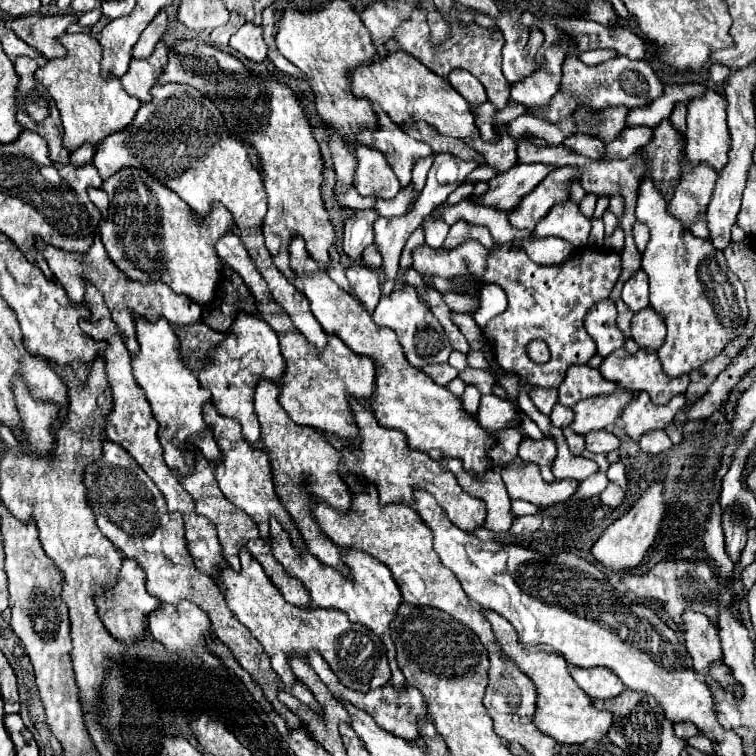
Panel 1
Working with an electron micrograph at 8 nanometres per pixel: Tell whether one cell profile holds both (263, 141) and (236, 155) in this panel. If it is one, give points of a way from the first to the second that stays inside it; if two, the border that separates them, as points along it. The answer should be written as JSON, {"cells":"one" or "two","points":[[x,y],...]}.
{"cells":"two","points":[[195,88],[202,91],[204,95],[207,95],[215,102],[225,117],[226,127],[242,141]]}

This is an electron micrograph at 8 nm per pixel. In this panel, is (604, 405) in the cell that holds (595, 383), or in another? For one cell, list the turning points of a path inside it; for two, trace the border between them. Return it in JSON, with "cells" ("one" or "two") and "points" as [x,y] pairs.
{"cells":"two","points":[[572,408],[576,403],[579,403],[581,400],[595,396],[612,394],[613,392],[616,392],[617,390],[623,388]]}

